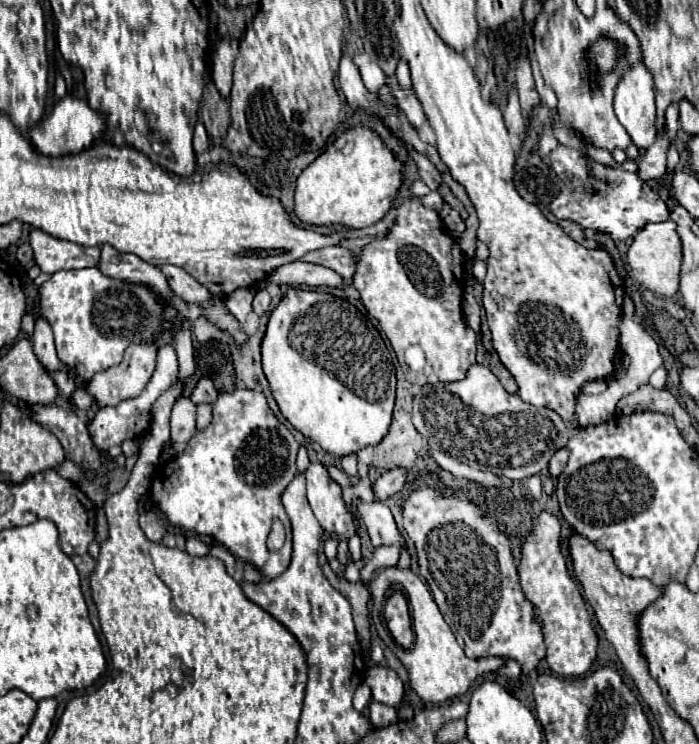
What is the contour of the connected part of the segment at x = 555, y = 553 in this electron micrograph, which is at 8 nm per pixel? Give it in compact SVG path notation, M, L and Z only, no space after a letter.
M541 511L533 533L527 537L521 559L519 559L519 579L525 597L535 605L537 617L543 623L543 637L547 645L547 663L557 675L581 677L585 675L597 655L597 635L591 627L585 601L579 593L579 585L569 577L565 567L565 557L561 553L561 525L557 517Z

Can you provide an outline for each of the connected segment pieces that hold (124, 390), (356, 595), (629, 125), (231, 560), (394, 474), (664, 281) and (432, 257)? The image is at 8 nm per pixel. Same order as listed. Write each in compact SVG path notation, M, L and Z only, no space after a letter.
M131 345L125 351L121 365L93 375L85 391L97 407L113 407L123 399L137 397L155 369L155 345Z
M325 565L325 577L351 603L357 637L363 643L363 649L369 649L369 611L367 611L369 591L367 587L363 583L349 583L343 577L337 577L337 573L333 573L329 565Z
M643 63L633 65L619 81L617 91L615 91L615 115L621 121L621 125L627 129L631 135L633 143L645 151L655 143L657 129L655 129L655 89L653 89L653 77L649 75L647 67Z
M213 545L210 546L210 555L224 561L227 572L233 576L235 573L235 558L223 547Z
M395 467L391 471L385 471L377 481L375 481L375 495L383 501L391 495L395 495L397 491L401 491L407 483L407 469L405 467Z
M669 219L665 223L647 223L637 235L627 251L627 261L631 265L631 275L649 291L663 297L673 297L679 289L679 269L681 269L681 241L677 235L677 225Z
M405 199L405 201L393 201L393 209L389 213L395 215L395 225L389 227L383 239L363 247L357 261L353 285L361 293L361 301L367 307L369 315L379 321L381 329L391 341L393 351L399 357L399 363L405 369L407 365L403 361L403 351L409 345L419 345L425 351L425 359L427 359L425 369L421 373L409 369L407 381L419 387L437 381L461 381L465 379L469 367L475 365L475 357L477 357L477 335L467 325L461 309L461 295L463 295L461 279L465 281L465 265L463 265L465 257L459 249L457 239L445 231L437 211L423 207L415 199Z

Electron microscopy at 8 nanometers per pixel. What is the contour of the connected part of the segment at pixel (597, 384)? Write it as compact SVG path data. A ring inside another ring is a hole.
M597 380L592 382L584 383L580 389L579 393L585 393L585 394L599 394L605 391L607 388L607 384L605 380Z

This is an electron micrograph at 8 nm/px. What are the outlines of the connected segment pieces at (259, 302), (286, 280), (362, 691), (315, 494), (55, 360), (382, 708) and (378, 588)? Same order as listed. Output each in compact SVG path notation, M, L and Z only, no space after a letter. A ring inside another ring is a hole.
M259 289L259 291L255 293L255 299L253 299L253 311L255 311L257 315L263 315L263 313L267 311L267 307L269 307L269 301L271 301L269 293L267 293L265 289Z
M295 261L295 263L287 263L283 267L279 267L273 275L271 281L277 285L311 285L311 287L319 287L319 285L327 285L327 287L345 287L345 279L341 275L337 275L335 271L321 267L321 265L313 265L313 263L305 263L305 261Z
M363 683L357 687L357 691L353 695L353 705L357 711L363 711L369 705L369 701L371 701L371 689Z
M311 463L305 475L307 475L309 505L317 521L325 529L325 533L339 537L337 559L339 563L349 565L351 557L349 557L347 541L355 535L355 525L341 499L343 489L339 483L333 483L333 479L329 479L329 473L325 471L325 465L321 463Z
M37 317L35 321L35 333L33 333L33 347L35 347L35 355L41 359L41 363L45 365L47 371L57 371L57 369L67 369L65 365L61 365L57 353L55 353L55 343L53 343L53 333L49 323L43 317Z
M373 701L369 705L369 719L373 721L375 728L387 727L398 721L397 710Z
M387 567L383 571L379 571L379 575L369 583L371 587L371 595L373 595L373 601L375 601L375 607L371 611L371 617L373 617L373 623L377 627L377 633L379 637L383 639L383 643L397 655L397 659L403 663L403 667L409 671L409 685L411 689L425 701L425 703L445 703L453 697L459 697L459 695L465 695L471 687L471 683L487 673L487 671L493 671L497 669L499 665L503 665L505 659L499 659L499 657L489 657L489 659L481 659L481 661L473 661L473 659L467 659L467 655L463 653L461 645L457 643L453 631L449 629L449 625L445 623L437 603L433 601L433 595L427 587L427 583L417 577L411 569L399 569L399 567ZM389 587L395 587L395 589L403 589L407 599L409 599L409 607L411 607L411 619L413 619L413 630L415 634L415 641L409 649L403 649L401 645L397 645L393 641L393 637L389 635L387 627L383 625L381 621L381 609L383 609L383 603L385 603L385 591Z

